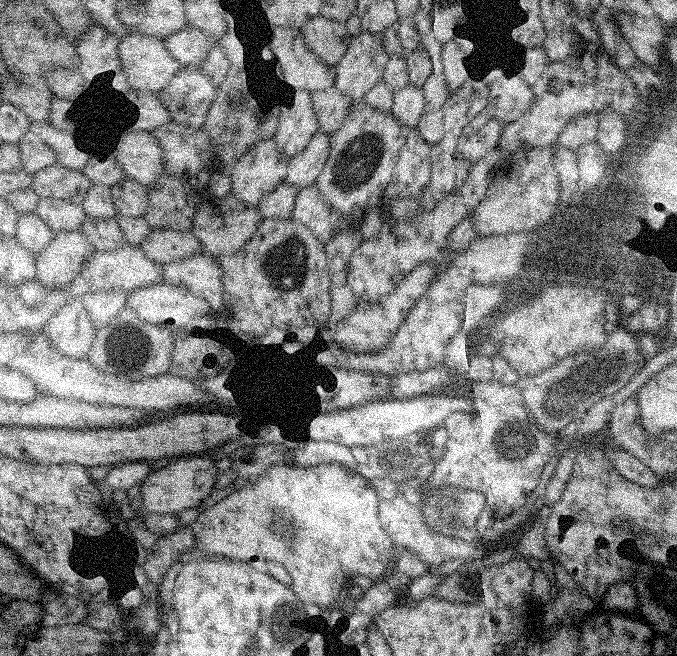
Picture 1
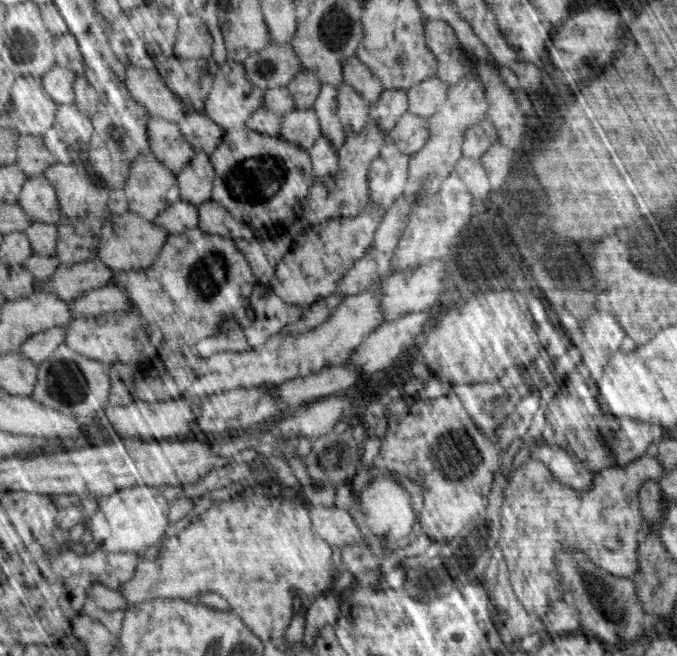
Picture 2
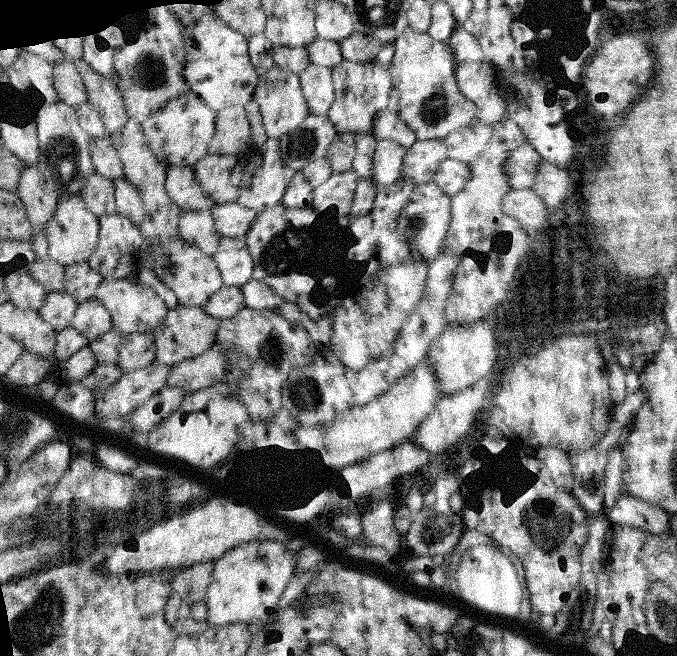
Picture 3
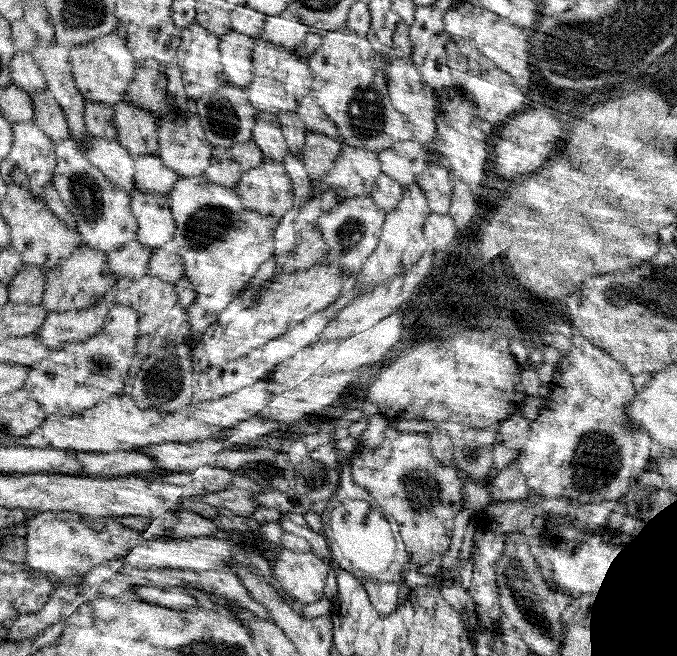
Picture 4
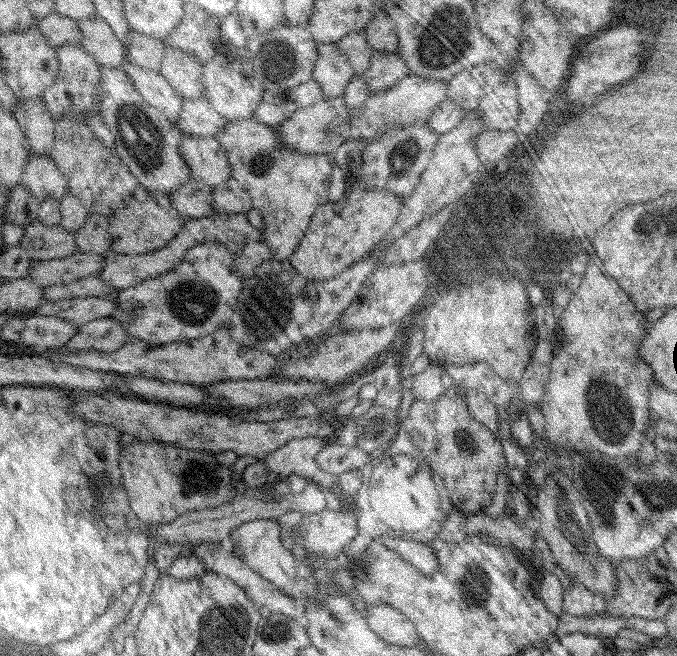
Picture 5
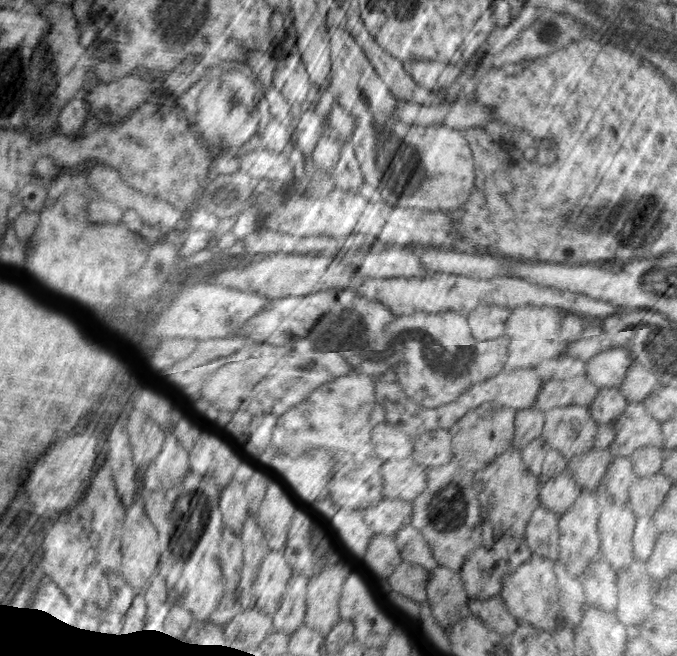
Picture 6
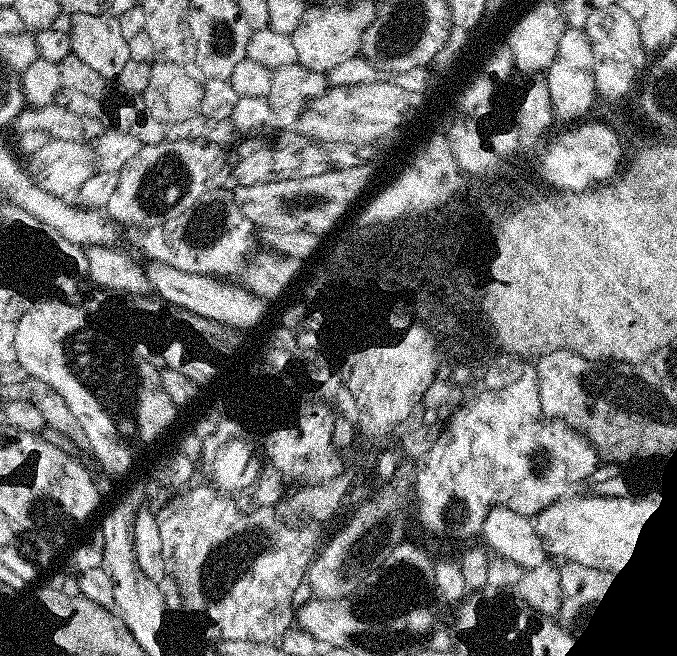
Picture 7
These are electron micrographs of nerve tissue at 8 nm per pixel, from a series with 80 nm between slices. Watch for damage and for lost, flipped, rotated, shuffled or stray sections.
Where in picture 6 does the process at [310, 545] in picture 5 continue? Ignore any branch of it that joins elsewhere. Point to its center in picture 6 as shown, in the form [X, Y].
[289, 75]

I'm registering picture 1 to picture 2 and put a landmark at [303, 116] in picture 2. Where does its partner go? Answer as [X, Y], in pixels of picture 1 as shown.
[410, 94]

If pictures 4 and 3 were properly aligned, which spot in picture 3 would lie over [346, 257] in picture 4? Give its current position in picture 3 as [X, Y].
[416, 245]

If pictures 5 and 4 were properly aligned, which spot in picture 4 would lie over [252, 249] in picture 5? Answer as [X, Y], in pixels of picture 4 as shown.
[165, 318]

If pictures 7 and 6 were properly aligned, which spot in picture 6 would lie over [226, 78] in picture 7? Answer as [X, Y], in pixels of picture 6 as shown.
[436, 475]

